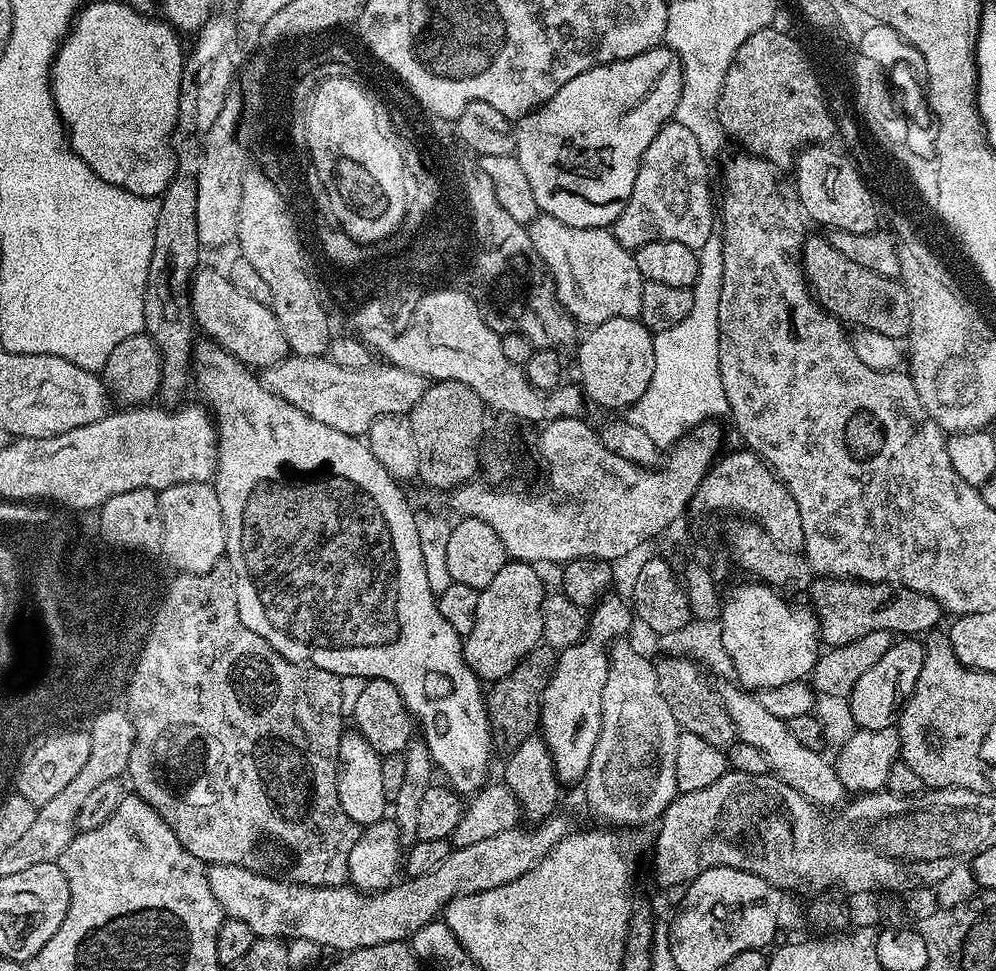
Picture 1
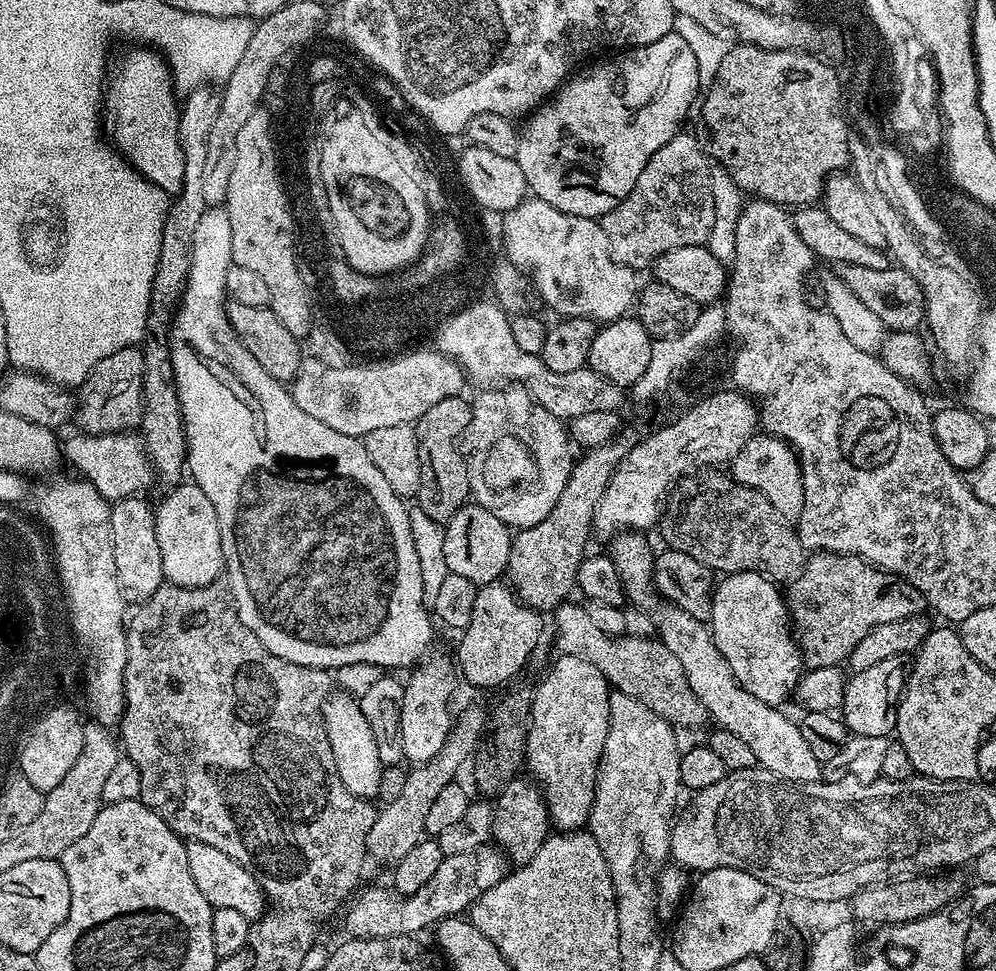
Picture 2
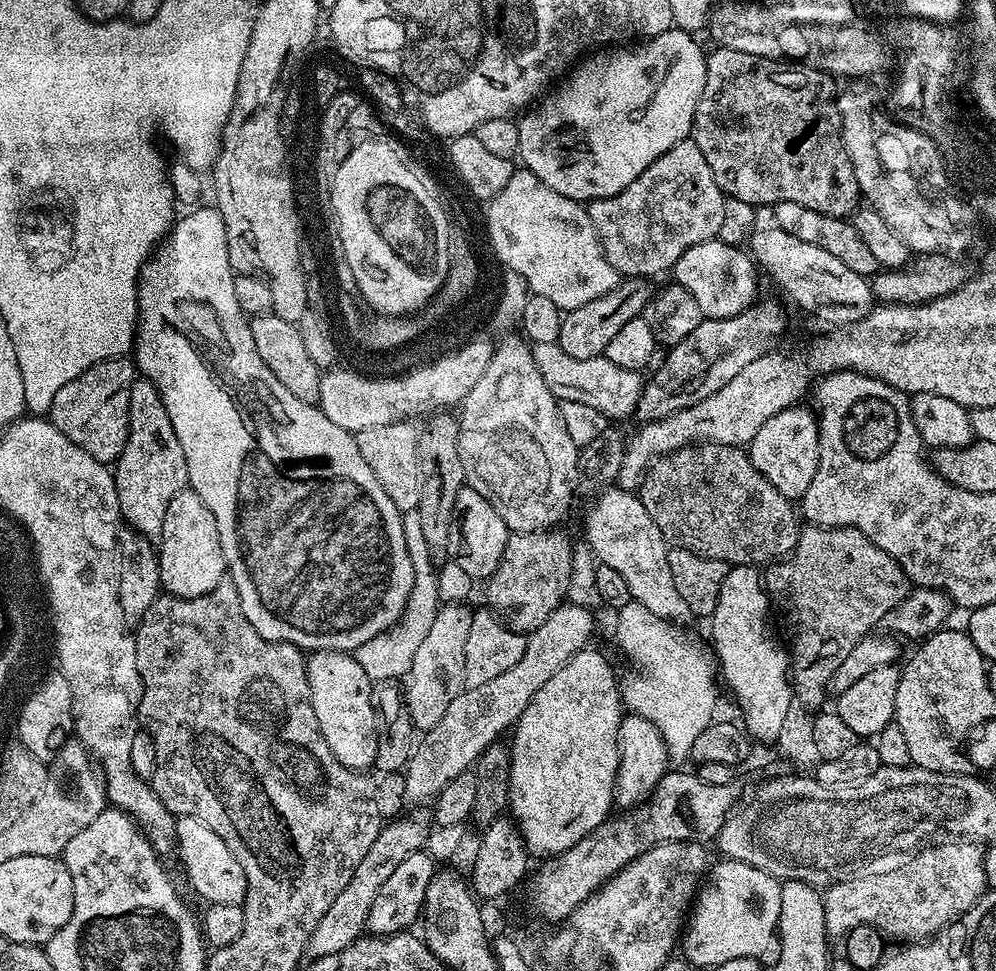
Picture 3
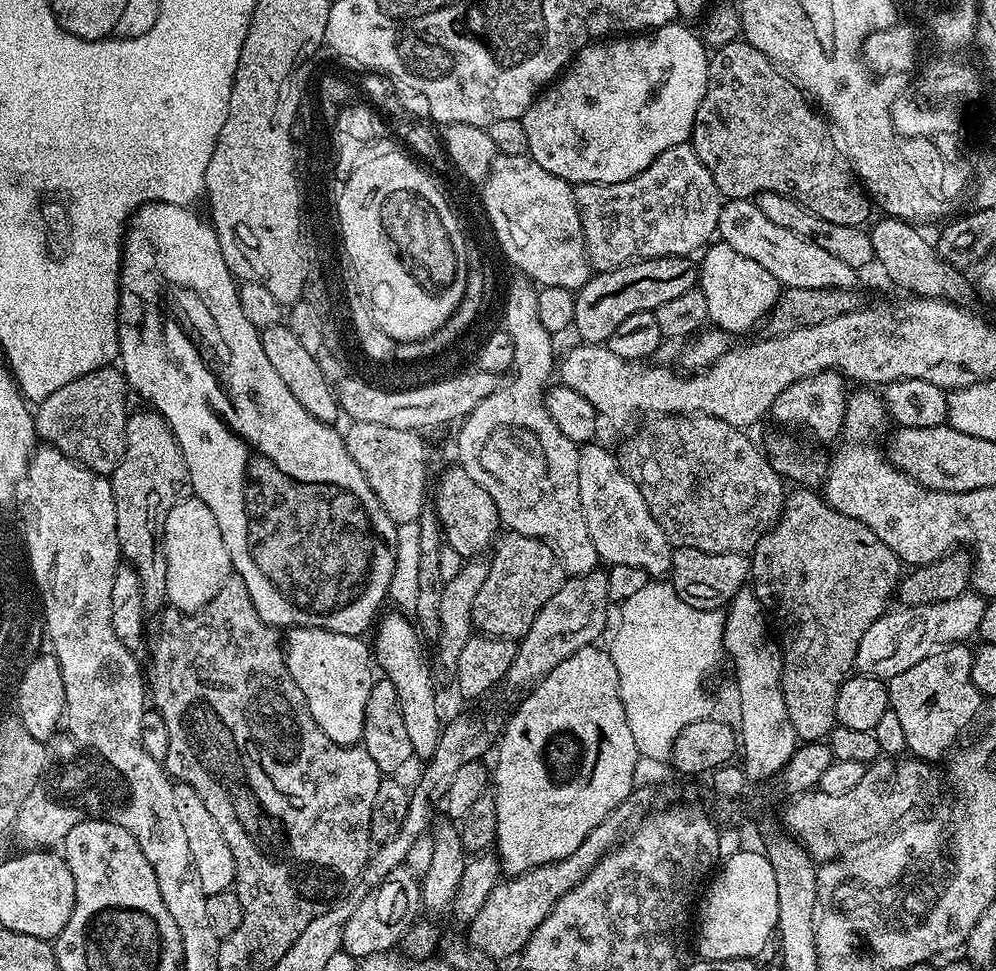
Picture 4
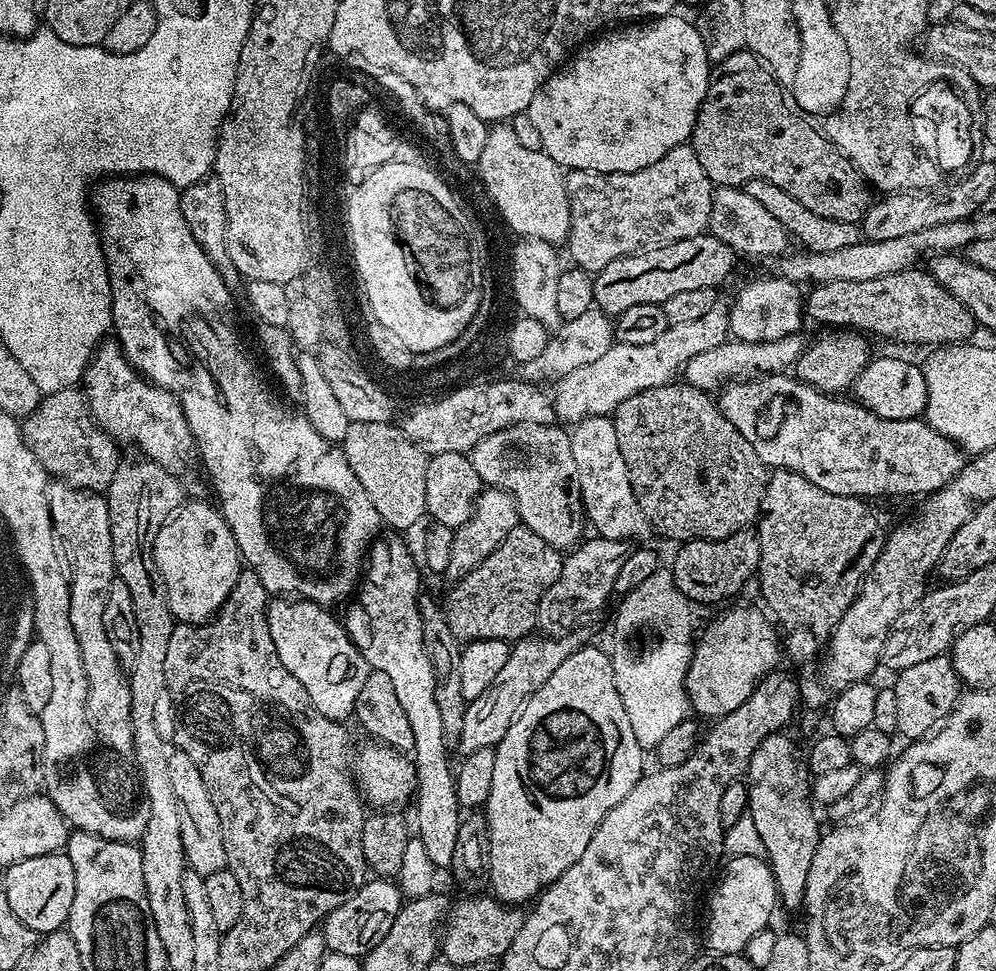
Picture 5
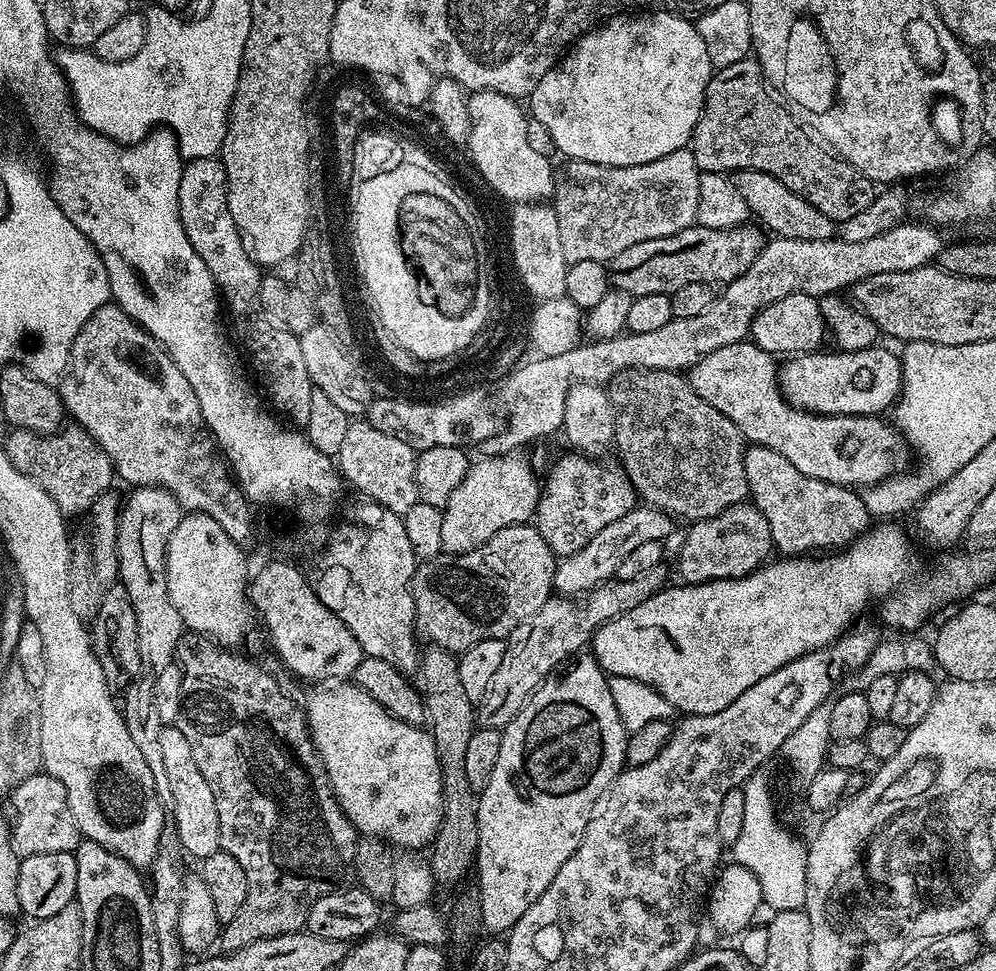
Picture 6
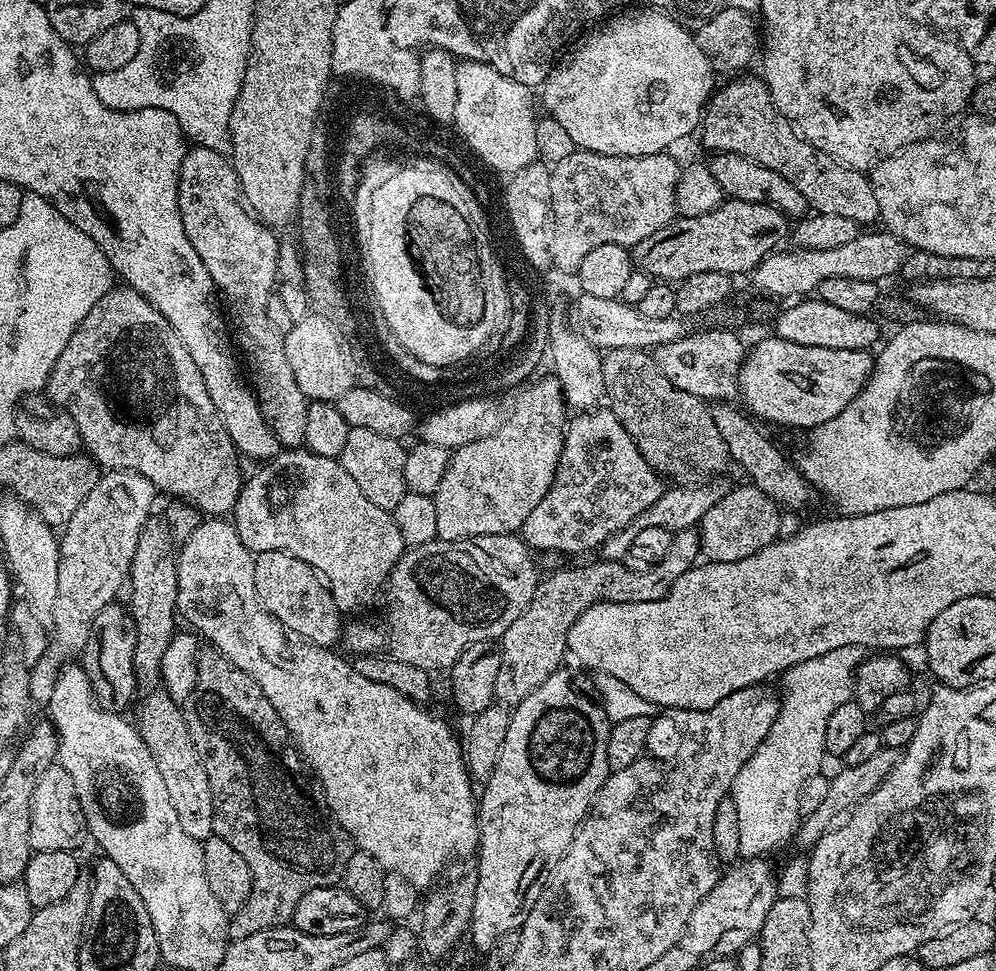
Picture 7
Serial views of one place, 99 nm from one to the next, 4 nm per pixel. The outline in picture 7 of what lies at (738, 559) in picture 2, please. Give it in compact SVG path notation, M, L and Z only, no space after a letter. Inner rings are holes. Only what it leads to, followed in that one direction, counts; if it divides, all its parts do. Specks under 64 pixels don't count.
M645 349L605 351L602 378L610 411L632 435L642 458L661 477L672 482L704 482L730 468L726 442L722 442L722 434L714 426L711 407L694 394L678 390Z

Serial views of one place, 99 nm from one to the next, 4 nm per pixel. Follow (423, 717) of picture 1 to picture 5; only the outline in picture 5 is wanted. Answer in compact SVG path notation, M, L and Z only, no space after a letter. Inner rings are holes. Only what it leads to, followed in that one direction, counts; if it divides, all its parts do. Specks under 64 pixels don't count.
M134 176L131 178L108 178L95 185L90 196L90 204L94 209L95 219L98 221L100 245L106 258L108 277L110 278L110 290L112 291L112 328L115 339L124 356L131 362L144 379L157 384L159 388L165 388L170 394L176 396L176 400L182 406L186 422L190 426L190 434L196 439L196 450L199 463L208 471L212 479L212 488L216 491L215 499L218 501L220 513L224 521L230 526L230 530L236 539L236 545L240 551L243 563L258 574L262 586L276 598L299 598L309 604L319 604L320 607L331 609L332 604L343 605L349 599L348 595L357 591L362 580L362 573L366 568L366 557L373 540L377 539L382 521L378 510L374 510L374 502L362 490L362 482L354 478L354 470L344 457L343 447L331 444L310 422L303 416L283 408L270 393L264 389L256 368L252 365L250 357L244 353L240 345L240 336L232 325L232 295L226 286L226 282L218 274L218 270L206 258L202 246L194 242L194 234L190 234L190 226L186 226L186 218L182 218L182 206L180 205L181 189L176 188L168 180L160 176Z

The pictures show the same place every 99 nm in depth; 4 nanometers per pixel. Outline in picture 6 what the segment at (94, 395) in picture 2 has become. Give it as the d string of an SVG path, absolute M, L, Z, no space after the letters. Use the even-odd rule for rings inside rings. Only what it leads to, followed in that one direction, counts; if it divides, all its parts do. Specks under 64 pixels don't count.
M69 423L51 436L39 436L21 428L12 428L9 433L8 441L2 444L2 451L14 466L18 466L18 470L22 470L22 474L34 478L34 482L54 498L65 517L87 513L92 503L113 487L110 458L106 458L102 446L98 446L98 442L94 442L94 438L90 438L88 431L79 424Z

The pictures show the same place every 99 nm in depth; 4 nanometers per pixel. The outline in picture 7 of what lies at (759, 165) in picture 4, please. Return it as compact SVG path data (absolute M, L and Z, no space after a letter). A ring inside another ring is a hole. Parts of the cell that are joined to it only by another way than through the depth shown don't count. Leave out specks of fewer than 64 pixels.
M746 75L729 79L732 81L721 88L719 85L708 98L698 137L709 148L709 153L742 154L766 166L766 170L782 174L782 178L806 198L809 209L818 210L819 214L850 218L850 222L861 226L875 225L880 219L880 211L871 179L850 166L842 166L842 162L830 158L830 154L822 154L822 150L804 139L777 110L763 79L759 75Z

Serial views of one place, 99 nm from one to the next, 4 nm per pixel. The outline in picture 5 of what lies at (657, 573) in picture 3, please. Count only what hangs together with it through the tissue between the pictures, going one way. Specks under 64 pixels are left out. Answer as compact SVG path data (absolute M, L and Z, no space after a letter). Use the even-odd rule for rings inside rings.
M587 416L574 425L570 435L570 450L574 454L576 467L574 484L578 489L583 515L586 520L588 515L592 523L592 532L597 537L623 542L642 539L650 532L650 525L646 514L642 514L642 506L638 506L638 498L634 498L630 474L626 474L626 462L622 462L622 450L618 450L618 434L611 419L608 416Z

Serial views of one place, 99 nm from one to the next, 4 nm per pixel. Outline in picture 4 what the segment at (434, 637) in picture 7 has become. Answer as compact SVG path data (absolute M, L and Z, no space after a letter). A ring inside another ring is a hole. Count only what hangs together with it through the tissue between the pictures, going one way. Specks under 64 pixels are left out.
M508 532L499 537L495 552L496 557L491 557L488 566L486 582L474 600L472 627L477 633L516 642L534 626L534 618L538 618L542 606L554 598L566 577L558 558L554 558L554 550L538 538Z

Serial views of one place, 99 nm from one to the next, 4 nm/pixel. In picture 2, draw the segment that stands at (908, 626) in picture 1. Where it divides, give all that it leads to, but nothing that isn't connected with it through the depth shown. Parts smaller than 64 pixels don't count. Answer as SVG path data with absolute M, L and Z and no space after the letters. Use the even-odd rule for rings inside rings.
M841 552L809 555L800 577L787 585L786 603L800 655L808 668L843 665L854 646L874 626L919 616L926 608L924 595L896 572L887 572L861 556Z

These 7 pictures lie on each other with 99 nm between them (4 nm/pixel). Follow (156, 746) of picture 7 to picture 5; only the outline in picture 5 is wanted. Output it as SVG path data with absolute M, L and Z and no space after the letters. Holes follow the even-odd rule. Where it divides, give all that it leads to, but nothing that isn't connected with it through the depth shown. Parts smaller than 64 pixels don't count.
M179 750L169 751L168 761L174 798L178 798L180 803L182 850L187 867L202 877L225 871L228 859L222 846L222 822L218 822L218 810L214 810L214 802L210 802L210 790L206 790L206 782L202 782L198 766L194 766L188 755Z

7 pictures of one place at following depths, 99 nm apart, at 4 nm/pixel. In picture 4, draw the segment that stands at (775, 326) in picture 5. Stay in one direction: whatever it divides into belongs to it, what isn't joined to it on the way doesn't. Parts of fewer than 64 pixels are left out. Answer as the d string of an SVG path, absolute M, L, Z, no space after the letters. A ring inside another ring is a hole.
M723 242L709 243L703 249L698 260L698 287L706 294L709 321L729 334L748 332L759 320L761 323L780 299L782 291L778 278L774 278L770 270Z

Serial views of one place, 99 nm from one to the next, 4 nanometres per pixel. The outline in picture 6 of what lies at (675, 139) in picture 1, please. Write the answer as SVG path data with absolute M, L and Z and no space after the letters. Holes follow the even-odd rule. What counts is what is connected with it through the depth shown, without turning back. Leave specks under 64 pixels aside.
M688 148L674 150L666 158L658 158L654 162L646 162L642 166L602 166L594 162L582 162L581 160L568 160L565 168L555 173L556 191L554 193L554 207L558 218L558 234L562 237L562 254L569 264L578 262L598 262L607 265L622 250L630 250L630 246L638 246L638 242L650 242L650 238L666 238L670 234L678 234L682 230L693 227L696 224L698 214L698 186L700 185L700 167L696 164L694 154Z

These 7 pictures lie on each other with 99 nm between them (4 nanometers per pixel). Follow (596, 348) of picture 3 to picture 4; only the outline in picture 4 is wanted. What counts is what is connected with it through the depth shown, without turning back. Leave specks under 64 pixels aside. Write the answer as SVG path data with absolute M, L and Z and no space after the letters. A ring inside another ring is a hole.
M655 256L652 260L639 259L609 272L596 272L589 275L588 281L575 293L574 332L585 344L603 345L626 318L655 312L662 302L686 294L686 290L697 287L697 284L697 261L686 256Z

